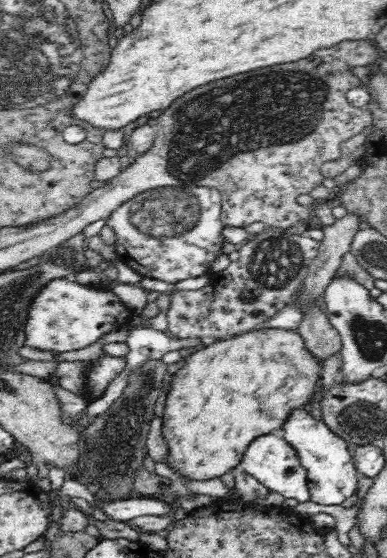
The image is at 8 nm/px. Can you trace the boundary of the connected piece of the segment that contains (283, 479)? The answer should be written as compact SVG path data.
M272 432L255 439L247 448L245 455L242 456L242 462L239 463L239 466L241 466L243 473L253 476L262 486L271 492L281 494L285 499L295 499L299 503L310 501L307 472L301 465L297 451L289 445L280 432Z

